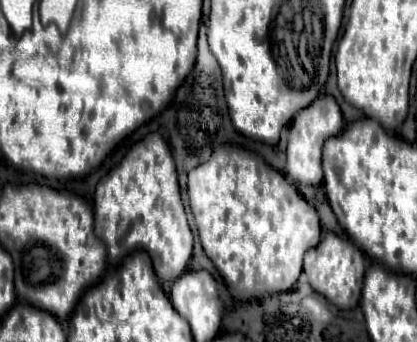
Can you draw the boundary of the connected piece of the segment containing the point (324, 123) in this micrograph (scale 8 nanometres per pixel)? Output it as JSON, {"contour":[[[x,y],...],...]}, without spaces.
{"contour":[[[320,95],[308,109],[302,109],[288,133],[288,149],[286,149],[286,177],[294,183],[302,185],[320,185],[322,183],[322,145],[326,139],[338,135],[344,127],[342,113],[334,97]]]}

